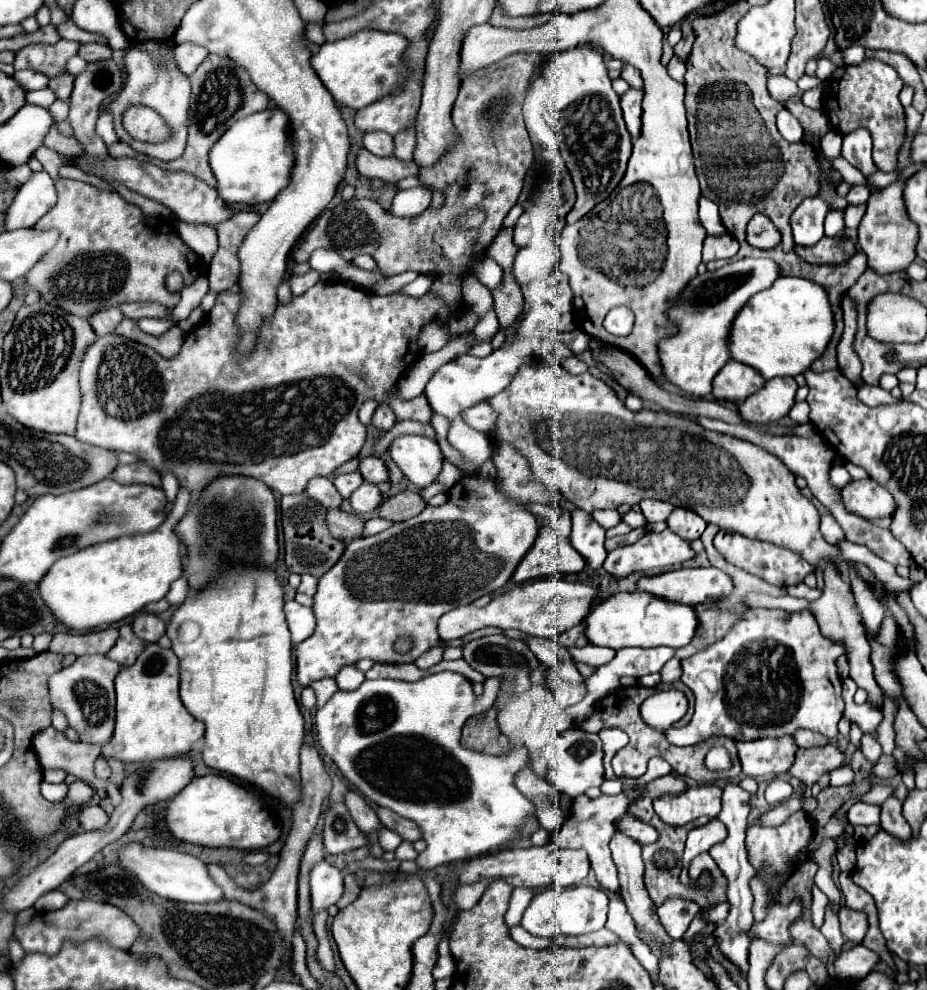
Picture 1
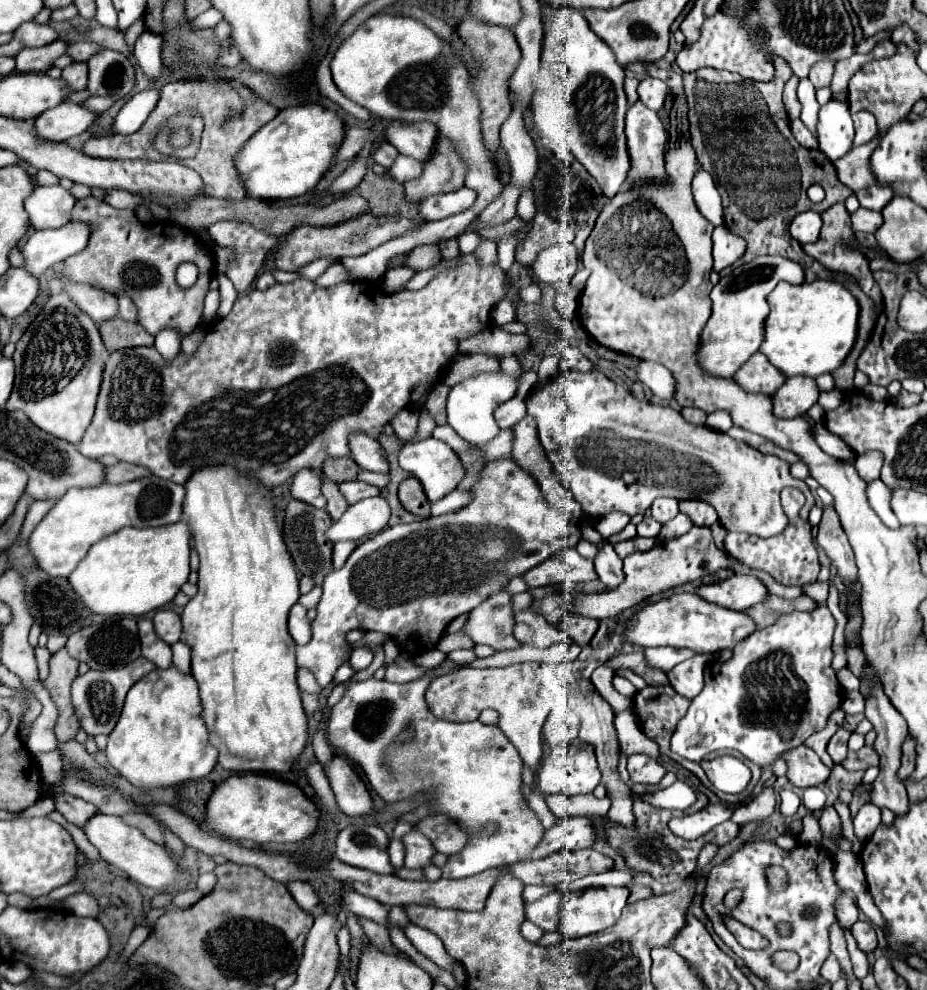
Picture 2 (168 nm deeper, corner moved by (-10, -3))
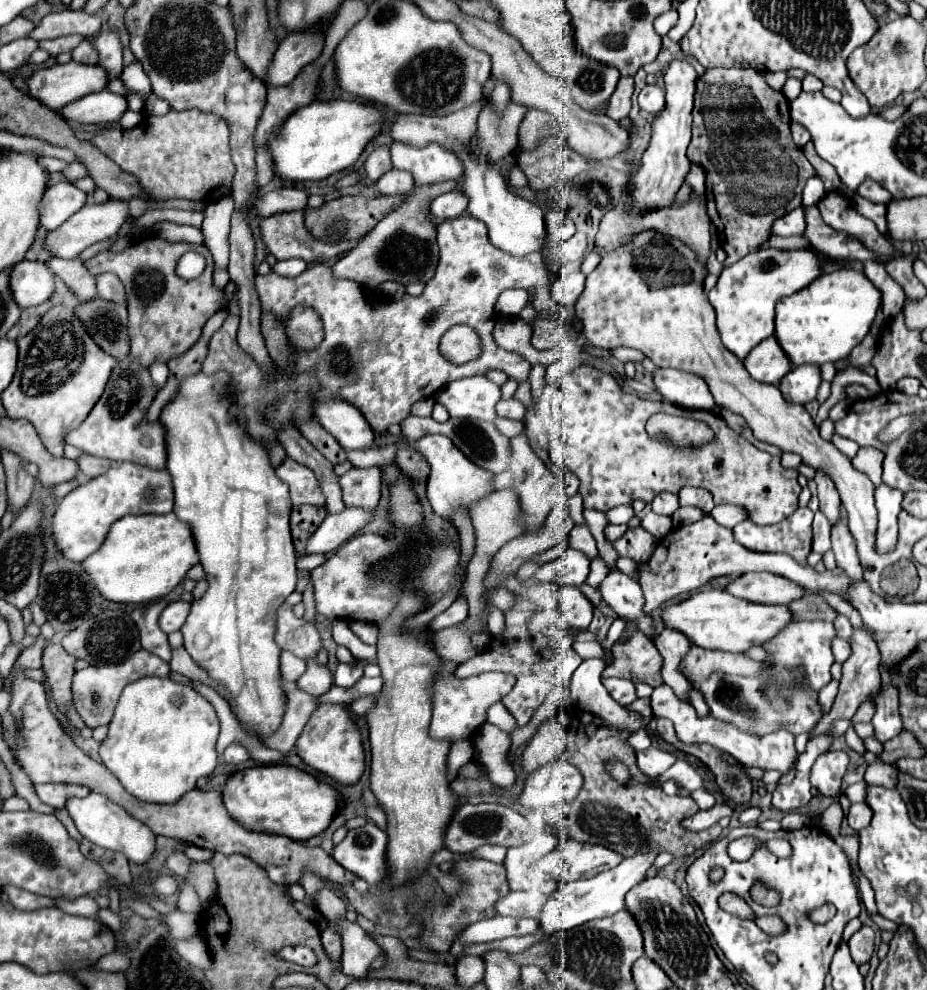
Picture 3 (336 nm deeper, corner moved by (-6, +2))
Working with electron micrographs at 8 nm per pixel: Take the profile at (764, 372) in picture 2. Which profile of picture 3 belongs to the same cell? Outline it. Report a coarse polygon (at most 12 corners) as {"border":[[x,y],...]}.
{"border":[[772,335],[744,367],[756,381],[778,385],[792,361]]}

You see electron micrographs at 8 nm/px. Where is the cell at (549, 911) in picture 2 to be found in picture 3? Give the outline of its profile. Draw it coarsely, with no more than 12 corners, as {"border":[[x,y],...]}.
{"border":[[510,891],[498,899],[498,915],[538,917],[546,897]]}

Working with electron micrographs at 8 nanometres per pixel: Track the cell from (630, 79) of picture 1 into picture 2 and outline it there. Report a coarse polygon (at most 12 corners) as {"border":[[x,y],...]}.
{"border":[[644,78],[638,96],[650,110],[660,110],[668,86],[658,78]]}

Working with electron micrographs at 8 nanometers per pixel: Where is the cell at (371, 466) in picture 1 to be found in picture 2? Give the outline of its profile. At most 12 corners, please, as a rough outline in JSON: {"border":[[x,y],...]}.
{"border":[[366,434],[350,436],[354,462],[362,470],[388,474],[386,452]]}

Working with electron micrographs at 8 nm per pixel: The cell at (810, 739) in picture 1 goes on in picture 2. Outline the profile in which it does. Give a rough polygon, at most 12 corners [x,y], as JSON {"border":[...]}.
{"border":[[838,728],[826,750],[834,762],[846,758],[850,730]]}

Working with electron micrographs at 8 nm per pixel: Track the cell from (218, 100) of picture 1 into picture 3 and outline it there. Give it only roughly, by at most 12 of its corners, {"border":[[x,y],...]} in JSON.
{"border":[[168,111],[92,137],[156,201],[232,193],[230,127]]}

